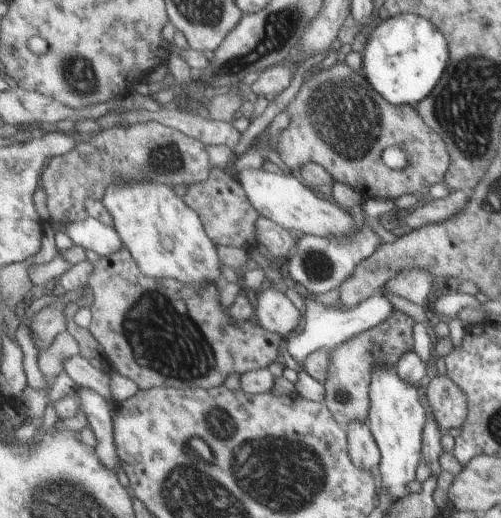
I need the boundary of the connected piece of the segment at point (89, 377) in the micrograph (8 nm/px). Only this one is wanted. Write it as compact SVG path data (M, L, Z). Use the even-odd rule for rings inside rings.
M82 355L72 357L65 363L65 371L82 388L90 388L97 394L103 395L107 400L112 397L112 377L107 371L92 367L90 361Z

